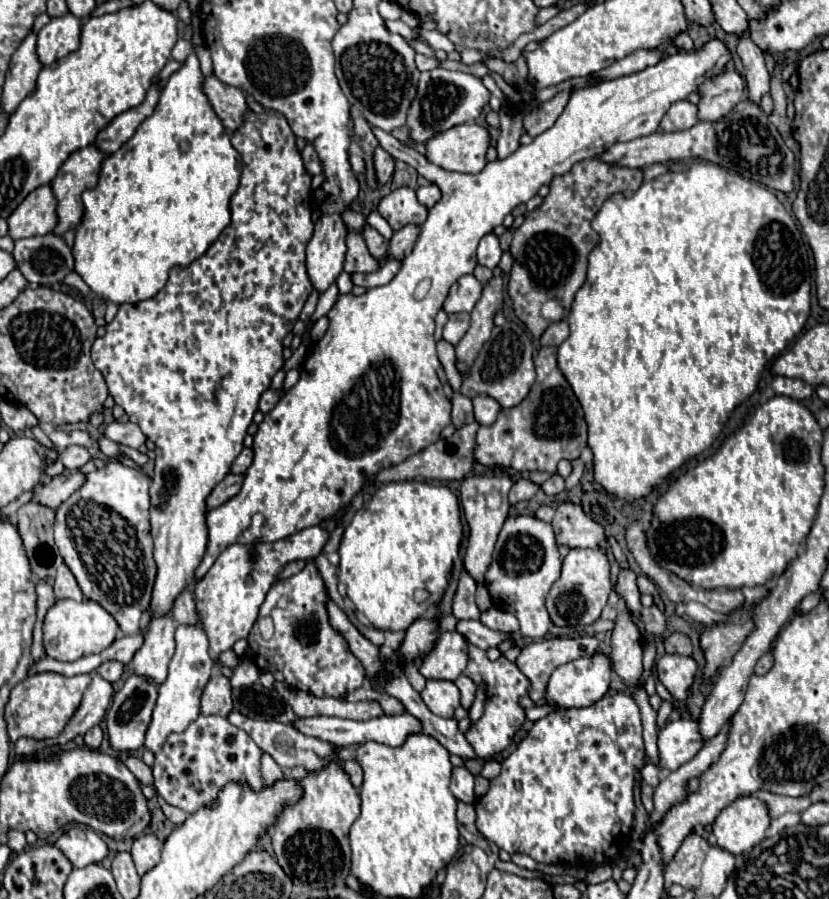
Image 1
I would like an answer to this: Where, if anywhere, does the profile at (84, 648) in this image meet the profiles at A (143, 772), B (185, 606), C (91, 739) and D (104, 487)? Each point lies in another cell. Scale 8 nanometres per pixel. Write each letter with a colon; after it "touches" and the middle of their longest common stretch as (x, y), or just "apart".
A: apart
B: apart
C: apart
D: touches (106, 610)

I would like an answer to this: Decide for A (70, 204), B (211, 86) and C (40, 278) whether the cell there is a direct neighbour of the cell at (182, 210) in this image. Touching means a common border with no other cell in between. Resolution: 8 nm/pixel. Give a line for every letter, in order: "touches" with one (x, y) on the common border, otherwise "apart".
A: touches (90, 188)
B: touches (212, 107)
C: touches (73, 258)

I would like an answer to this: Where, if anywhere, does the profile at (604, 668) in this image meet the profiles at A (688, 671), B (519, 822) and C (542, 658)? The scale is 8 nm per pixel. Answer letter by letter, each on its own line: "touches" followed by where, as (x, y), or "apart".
A: apart
B: touches (585, 706)
C: touches (566, 663)

